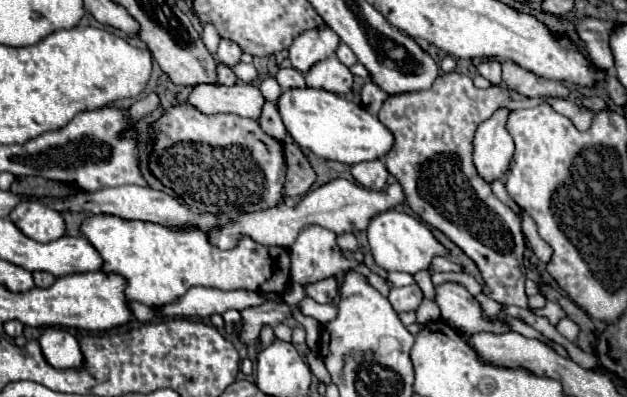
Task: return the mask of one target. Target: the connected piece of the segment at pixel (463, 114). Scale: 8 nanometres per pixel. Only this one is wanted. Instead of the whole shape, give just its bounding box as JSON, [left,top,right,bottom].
[378,72,528,308]

